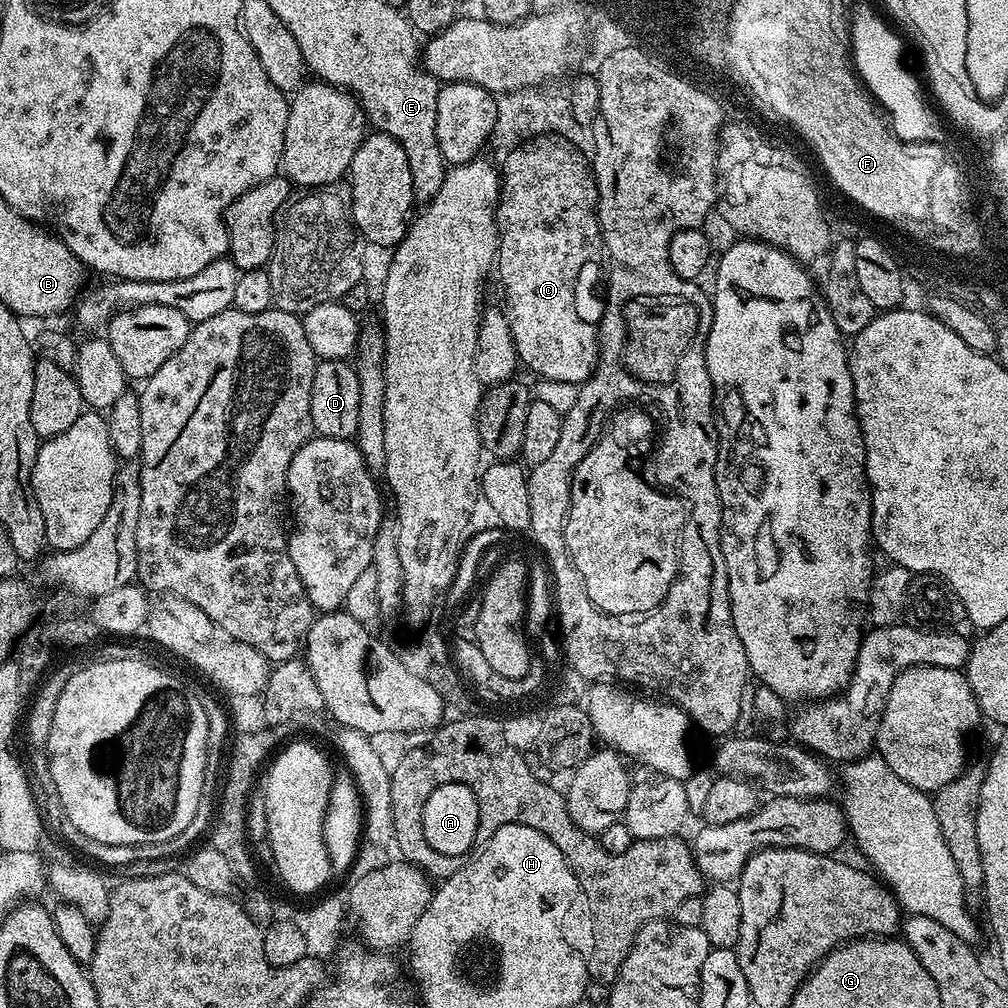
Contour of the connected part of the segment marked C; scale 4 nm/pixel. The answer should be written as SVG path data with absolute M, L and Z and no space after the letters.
M536 140L529 142L528 148L519 149L514 153L513 160L506 166L505 205L498 210L498 224L500 226L500 272L504 276L506 294L502 298L503 303L508 303L506 315L510 322L510 330L514 338L516 354L521 365L524 364L541 380L553 380L554 382L570 382L577 386L584 383L592 375L592 369L596 367L596 330L600 326L600 319L604 313L603 307L592 301L592 287L596 279L601 279L602 268L596 263L601 263L604 252L604 239L600 237L600 218L592 214L593 193L591 181L588 180L588 168L584 168L584 160L576 156L573 148L569 148L565 140Z

